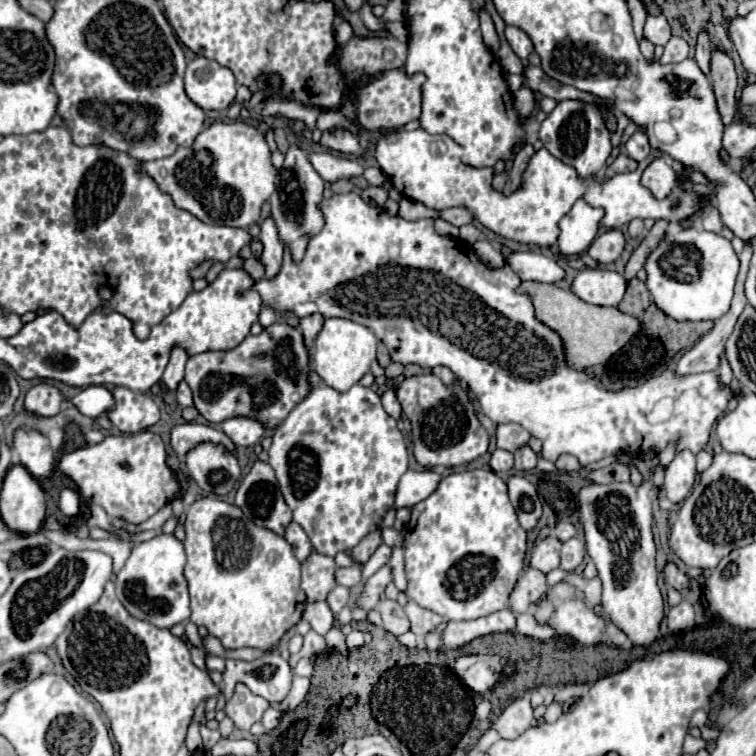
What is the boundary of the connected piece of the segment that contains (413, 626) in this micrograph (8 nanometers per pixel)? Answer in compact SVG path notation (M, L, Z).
M408 600L408 604L406 604L404 610L406 610L406 614L408 614L410 630L412 630L414 634L428 634L428 632L436 630L436 628L444 622L444 618L442 618L440 614L436 614L436 612L432 612L432 610L426 610L426 608L418 606L418 604L412 602L412 600Z

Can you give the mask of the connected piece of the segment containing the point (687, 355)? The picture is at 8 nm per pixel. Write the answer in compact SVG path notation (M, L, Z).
M744 246L742 254L740 254L740 274L738 274L738 280L736 280L736 292L734 292L734 298L732 298L730 312L726 316L722 316L720 320L716 320L714 328L702 340L698 340L690 350L686 350L680 356L680 360L678 360L676 368L674 368L676 376L716 370L718 356L724 350L724 344L726 344L738 316L746 308L744 278L746 278L746 272L748 272L750 258L752 258L752 246Z

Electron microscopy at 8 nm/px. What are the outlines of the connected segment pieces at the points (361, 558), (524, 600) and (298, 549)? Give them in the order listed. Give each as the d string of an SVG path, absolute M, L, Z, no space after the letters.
M382 528L370 532L368 536L364 536L364 540L360 540L360 544L356 544L356 548L352 548L352 558L358 564L366 564L368 558L376 552L376 548L382 544Z
M528 568L520 576L520 580L510 596L510 609L515 613L528 611L532 604L538 602L546 594L547 590L546 574L542 574L536 568Z
M290 522L290 524L286 526L284 538L292 544L294 554L298 556L298 560L302 560L302 562L304 562L304 560L308 558L308 554L312 552L312 544L310 544L310 540L308 540L306 532L304 532L296 522Z

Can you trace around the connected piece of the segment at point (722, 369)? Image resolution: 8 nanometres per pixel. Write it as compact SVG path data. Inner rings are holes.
M722 354L720 356L720 364L718 364L718 380L720 380L720 386L730 386L730 382L732 382L732 368L730 368L730 364L728 364L728 360L726 360L726 354Z

